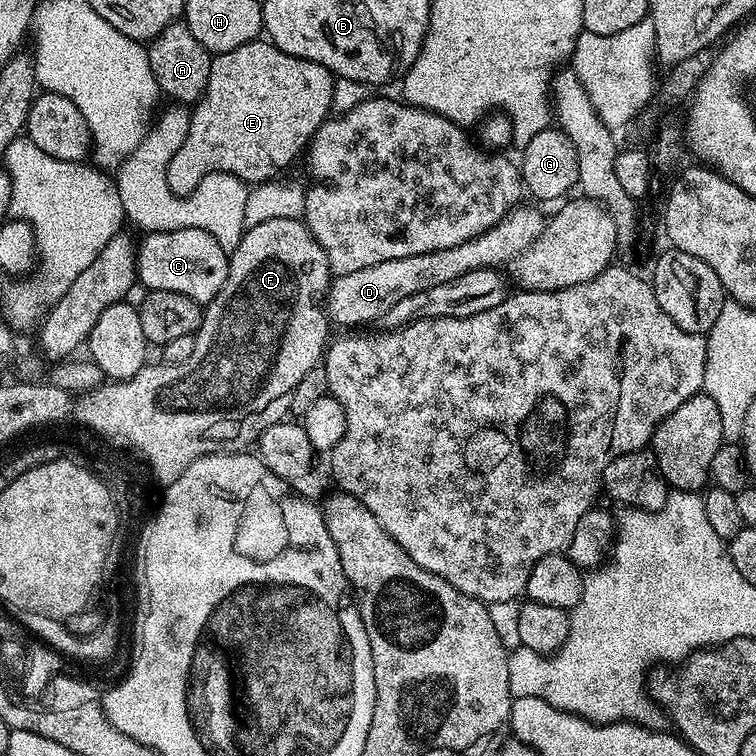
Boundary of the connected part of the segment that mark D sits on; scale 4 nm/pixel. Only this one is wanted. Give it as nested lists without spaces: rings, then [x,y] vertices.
[[[524,207],[512,208],[490,230],[479,232],[474,238],[458,246],[450,246],[450,250],[434,250],[407,258],[390,259],[388,262],[380,262],[376,266],[356,270],[351,274],[336,276],[329,283],[326,293],[326,311],[329,319],[340,326],[368,326],[371,325],[368,324],[370,322],[379,321],[386,310],[390,310],[391,306],[407,295],[430,290],[442,282],[450,282],[462,274],[470,274],[470,270],[500,270],[511,265],[513,260],[518,259],[540,237],[546,223],[546,216],[538,209]]]

